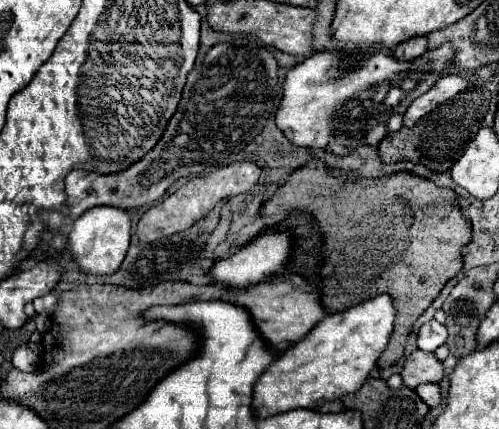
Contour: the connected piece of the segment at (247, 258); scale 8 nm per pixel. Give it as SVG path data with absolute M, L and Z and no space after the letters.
M264 233L256 241L244 245L234 253L230 259L216 261L212 265L212 275L216 277L216 283L226 283L230 287L248 287L252 283L266 281L276 269L282 269L290 257L290 235L288 233Z

